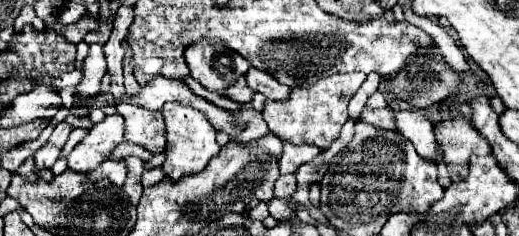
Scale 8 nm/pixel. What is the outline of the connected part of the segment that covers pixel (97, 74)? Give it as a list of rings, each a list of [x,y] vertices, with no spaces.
[[[93,43],[89,47],[91,47],[91,51],[89,51],[85,63],[83,63],[83,81],[77,85],[75,101],[81,99],[81,95],[97,95],[101,79],[103,79],[103,75],[107,71],[103,47],[97,45],[97,43]]]

